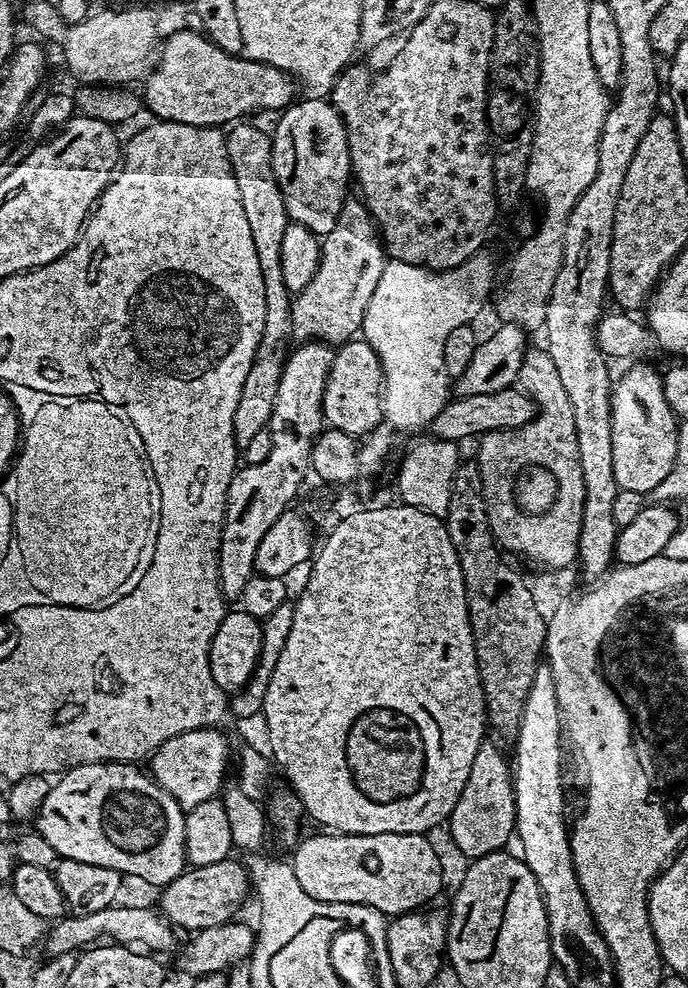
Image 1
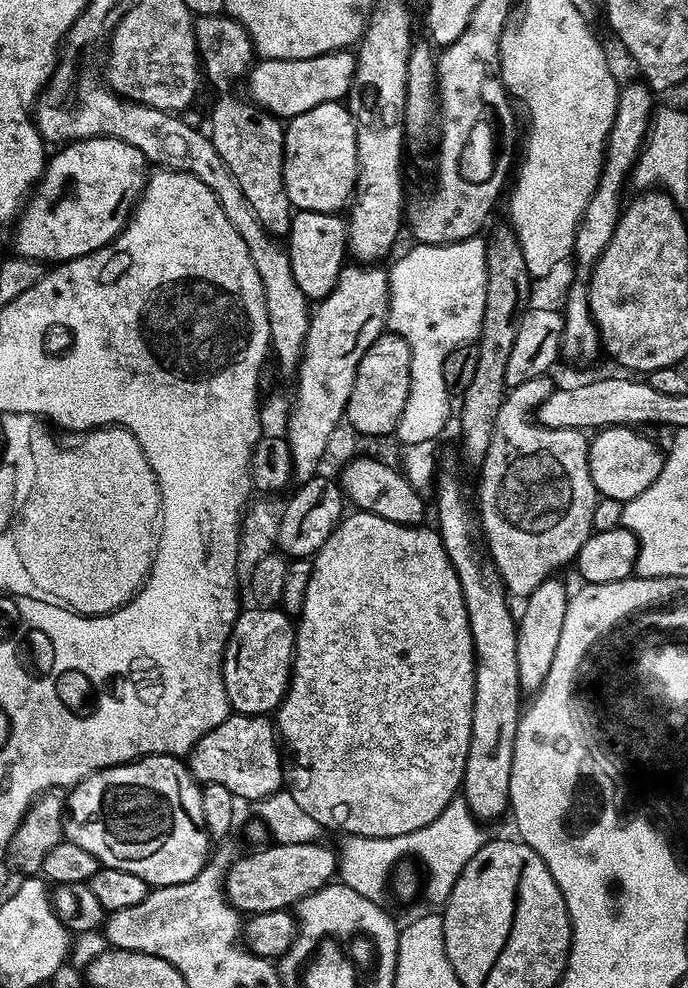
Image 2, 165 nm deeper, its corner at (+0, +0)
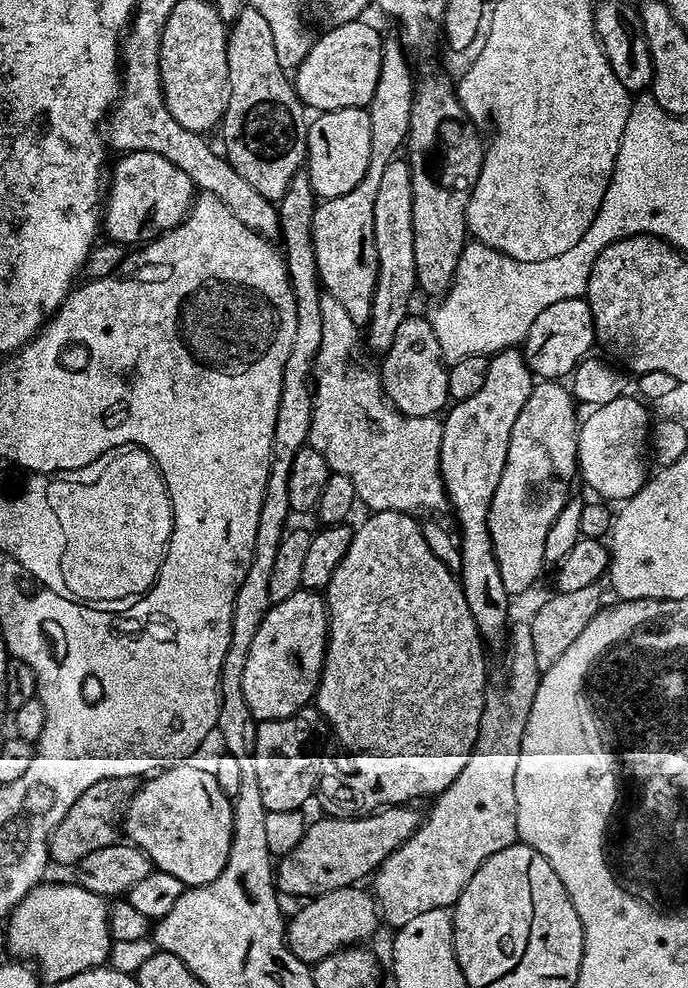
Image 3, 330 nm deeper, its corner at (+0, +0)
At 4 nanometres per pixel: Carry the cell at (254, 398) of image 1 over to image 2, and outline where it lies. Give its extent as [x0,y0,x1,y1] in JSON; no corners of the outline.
[210,91,292,238]

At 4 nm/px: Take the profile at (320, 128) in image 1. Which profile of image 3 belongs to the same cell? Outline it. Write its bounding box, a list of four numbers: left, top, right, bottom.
[306,108,370,200]

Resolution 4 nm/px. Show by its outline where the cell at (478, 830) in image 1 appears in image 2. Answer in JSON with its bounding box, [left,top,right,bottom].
[436,475,522,822]

